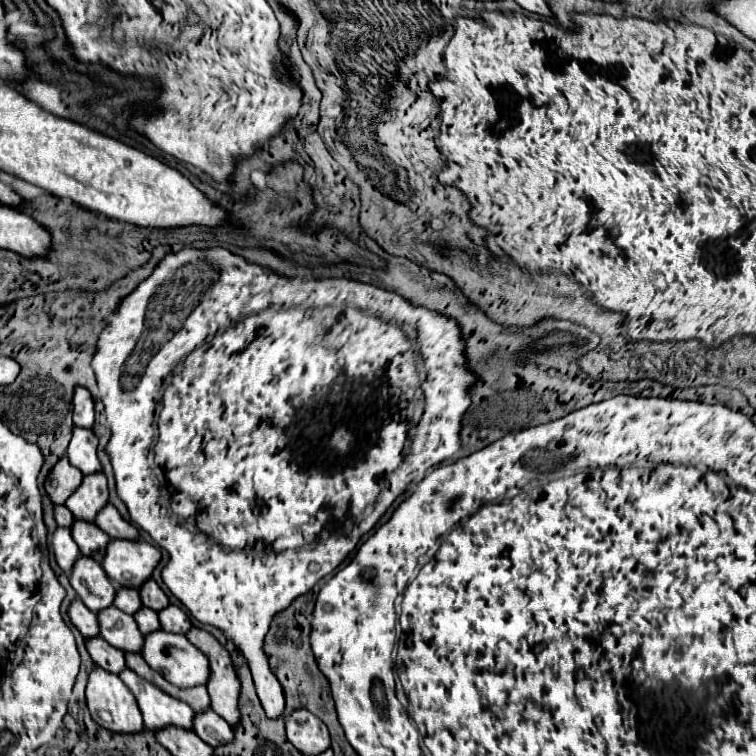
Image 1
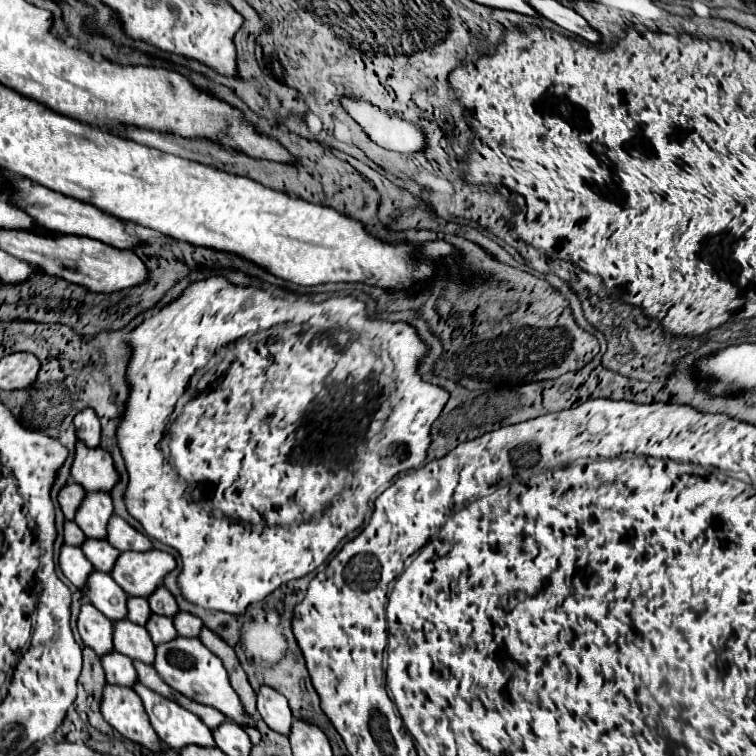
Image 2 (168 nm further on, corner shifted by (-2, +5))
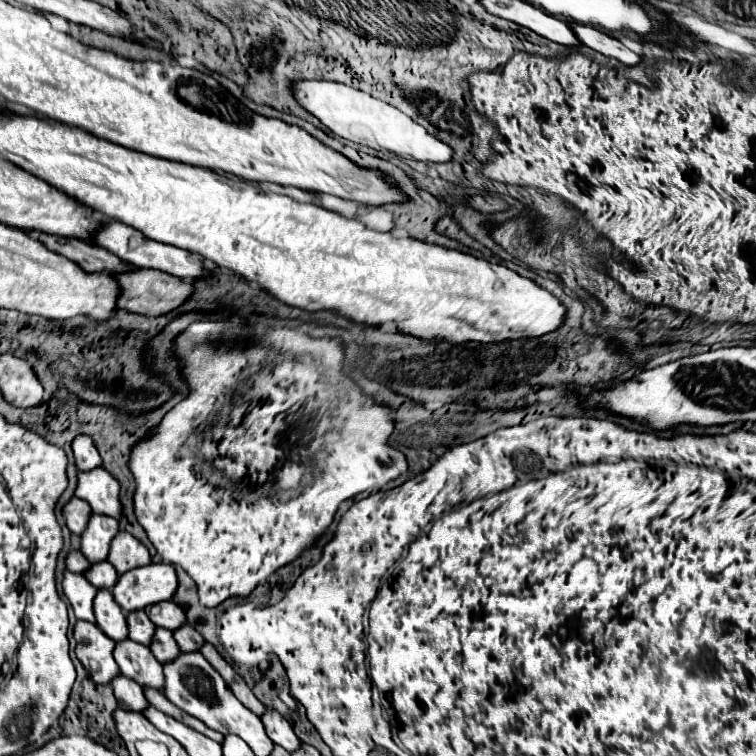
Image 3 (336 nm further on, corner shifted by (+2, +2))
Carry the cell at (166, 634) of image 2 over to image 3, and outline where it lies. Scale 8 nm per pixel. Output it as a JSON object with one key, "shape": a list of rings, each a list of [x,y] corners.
{"shape":[[[156,629],[154,637],[152,637],[152,643],[150,643],[150,649],[154,653],[154,657],[160,661],[160,663],[166,663],[166,661],[172,661],[174,657],[178,657],[180,649],[178,649],[178,643],[174,641],[172,633],[168,629]]]}

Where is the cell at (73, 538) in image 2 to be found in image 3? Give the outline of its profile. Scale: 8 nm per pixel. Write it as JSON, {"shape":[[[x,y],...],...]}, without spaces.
{"shape":[[[72,549],[66,555],[66,567],[70,571],[74,571],[74,573],[84,573],[90,567],[90,561],[86,561],[86,557],[82,557],[82,551],[80,549]]]}

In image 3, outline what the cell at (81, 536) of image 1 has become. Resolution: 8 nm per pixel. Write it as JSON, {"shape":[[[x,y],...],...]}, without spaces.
{"shape":[[[98,561],[98,565],[90,565],[90,569],[86,569],[84,575],[94,587],[104,587],[104,589],[112,589],[118,579],[116,569],[110,567],[108,561]]]}

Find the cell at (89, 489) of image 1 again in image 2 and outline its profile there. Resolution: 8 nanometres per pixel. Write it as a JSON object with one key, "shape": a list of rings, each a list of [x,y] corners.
{"shape":[[[86,494],[74,522],[78,522],[86,538],[104,540],[106,526],[112,514],[114,514],[114,506],[112,506],[110,494]]]}

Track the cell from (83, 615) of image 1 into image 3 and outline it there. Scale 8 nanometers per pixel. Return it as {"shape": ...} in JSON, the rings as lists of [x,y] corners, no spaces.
{"shape":[[[78,621],[74,627],[74,639],[76,639],[76,657],[82,661],[86,669],[90,669],[90,661],[96,661],[100,669],[94,673],[96,683],[110,683],[120,671],[112,657],[114,641],[110,641],[102,629],[96,627],[96,623],[90,621]]]}

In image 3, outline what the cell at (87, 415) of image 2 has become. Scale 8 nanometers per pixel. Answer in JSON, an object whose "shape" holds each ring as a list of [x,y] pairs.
{"shape":[[[78,435],[72,441],[72,451],[74,451],[74,457],[76,457],[76,465],[82,471],[96,469],[96,467],[102,465],[102,459],[100,459],[100,455],[94,447],[94,441],[90,441],[90,437],[86,437],[86,435]]]}

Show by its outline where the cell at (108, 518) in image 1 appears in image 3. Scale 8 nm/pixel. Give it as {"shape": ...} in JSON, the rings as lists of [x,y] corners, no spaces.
{"shape":[[[118,531],[118,537],[110,543],[108,561],[116,567],[118,573],[126,573],[134,567],[142,567],[150,563],[150,551],[136,537],[126,531]]]}

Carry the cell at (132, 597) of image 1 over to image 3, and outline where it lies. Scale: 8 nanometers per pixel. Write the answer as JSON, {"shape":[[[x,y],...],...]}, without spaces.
{"shape":[[[138,609],[138,613],[128,613],[126,619],[128,619],[128,631],[130,631],[128,637],[132,641],[150,645],[156,625],[150,625],[150,619],[146,617],[146,611],[144,609]]]}

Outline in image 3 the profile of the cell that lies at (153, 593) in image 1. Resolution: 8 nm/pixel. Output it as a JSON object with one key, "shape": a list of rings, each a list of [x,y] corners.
{"shape":[[[162,601],[162,605],[150,605],[150,609],[144,609],[144,611],[156,627],[176,631],[186,623],[182,609],[174,601]]]}

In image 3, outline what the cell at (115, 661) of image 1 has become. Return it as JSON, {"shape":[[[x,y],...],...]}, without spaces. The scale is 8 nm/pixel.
{"shape":[[[114,677],[110,683],[114,689],[114,697],[118,699],[120,707],[128,707],[130,711],[144,711],[148,707],[148,701],[142,693],[142,687],[136,681],[130,681],[128,677]]]}

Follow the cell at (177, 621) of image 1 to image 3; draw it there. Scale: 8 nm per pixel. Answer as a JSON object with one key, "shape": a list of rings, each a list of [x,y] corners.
{"shape":[[[188,623],[182,625],[182,629],[174,631],[174,639],[176,639],[180,651],[198,651],[204,643],[202,635],[194,627],[190,627]]]}

